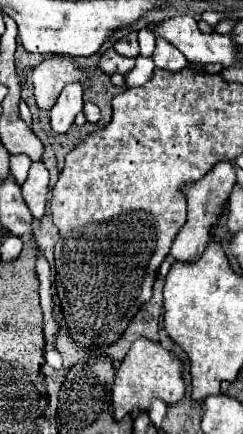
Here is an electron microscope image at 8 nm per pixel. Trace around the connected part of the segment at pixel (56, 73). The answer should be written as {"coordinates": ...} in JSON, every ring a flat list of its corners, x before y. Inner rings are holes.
{"coordinates":[[49,58,33,68,35,102,41,110,51,110,67,82,81,82,83,72,69,58]]}

